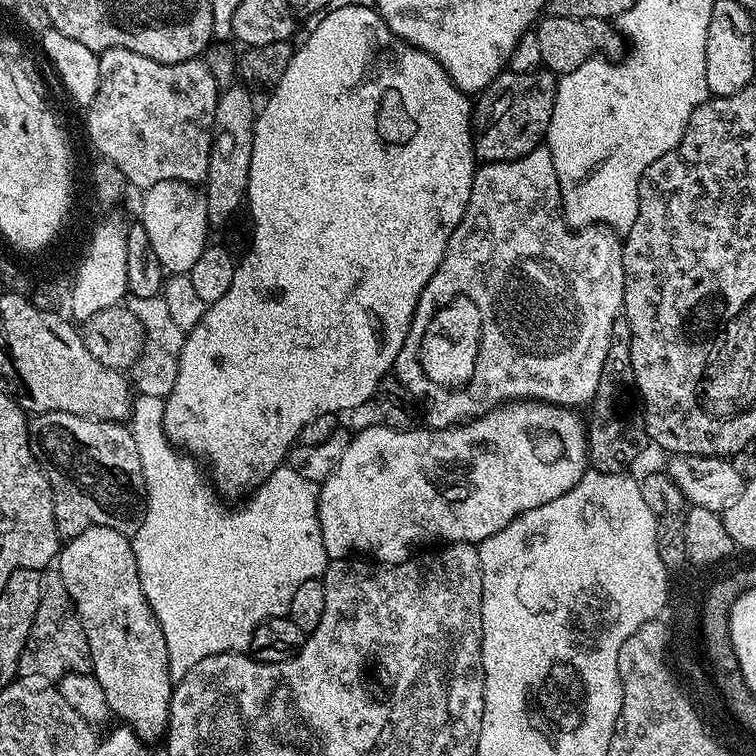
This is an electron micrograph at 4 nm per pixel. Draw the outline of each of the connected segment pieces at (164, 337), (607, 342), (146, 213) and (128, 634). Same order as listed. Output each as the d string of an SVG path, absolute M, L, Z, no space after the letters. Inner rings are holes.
M129 295L126 306L144 327L144 352L133 362L130 369L131 387L139 395L164 398L174 388L174 378L178 378L178 358L182 354L186 333L178 330L163 295Z
M541 146L530 150L530 154L526 154L517 160L494 160L484 162L479 165L474 174L474 182L470 190L470 202L466 206L466 214L462 214L462 222L458 222L458 226L454 230L454 234L450 234L450 242L446 246L446 254L442 258L442 262L438 266L438 270L434 274L434 278L430 278L430 282L426 282L426 290L422 290L422 294L418 298L418 306L412 315L410 322L410 330L406 334L406 342L402 346L402 350L398 354L394 365L394 372L397 377L404 378L408 372L408 364L416 364L416 368L421 372L420 376L420 392L424 395L424 400L429 404L427 427L435 430L438 428L446 428L453 424L463 424L475 417L481 416L486 412L486 406L490 406L488 402L484 402L484 398L488 400L490 396L484 396L490 392L492 382L482 382L482 380L470 380L476 374L478 376L488 376L488 372L478 372L478 370L502 370L502 384L506 386L506 394L508 394L508 402L525 399L525 400L545 400L548 404L558 404L562 408L575 409L576 404L587 405L595 396L598 390L598 382L602 378L602 362L606 362L606 350L610 350L612 345L612 327L616 321L616 317L621 315L624 307L624 267L622 266L622 250L624 245L621 237L615 228L607 228L604 224L591 224L585 228L577 228L575 230L569 228L568 223L564 220L564 207L560 201L560 187L558 186L558 174L554 170L554 158L550 154L550 150L546 146ZM474 322L478 324L476 332L480 336L480 344L478 348L474 348ZM454 342L454 354L460 352L464 356L450 356L450 346ZM488 352L496 352L494 360L488 356L488 360L482 358L482 354ZM470 354L476 354L474 358L474 374L470 370Z
M163 180L143 189L142 196L144 201L140 204L138 222L150 237L158 262L162 262L165 273L187 274L194 262L198 262L202 250L210 244L206 198L201 189L185 180Z
M90 526L82 530L82 534L71 537L61 547L58 553L58 571L74 602L76 613L80 615L82 630L86 630L92 659L91 673L102 685L109 713L115 719L116 716L120 719L117 721L132 728L140 740L163 741L168 731L174 681L168 665L162 626L158 626L158 618L150 610L146 594L142 594L142 582L138 578L138 562L134 558L131 539L123 532L110 530L110 526Z

